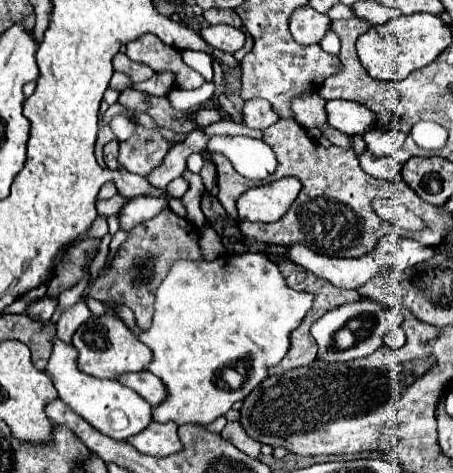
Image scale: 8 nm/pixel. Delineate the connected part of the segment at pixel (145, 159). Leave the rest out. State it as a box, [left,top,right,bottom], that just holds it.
[119,123,167,175]

